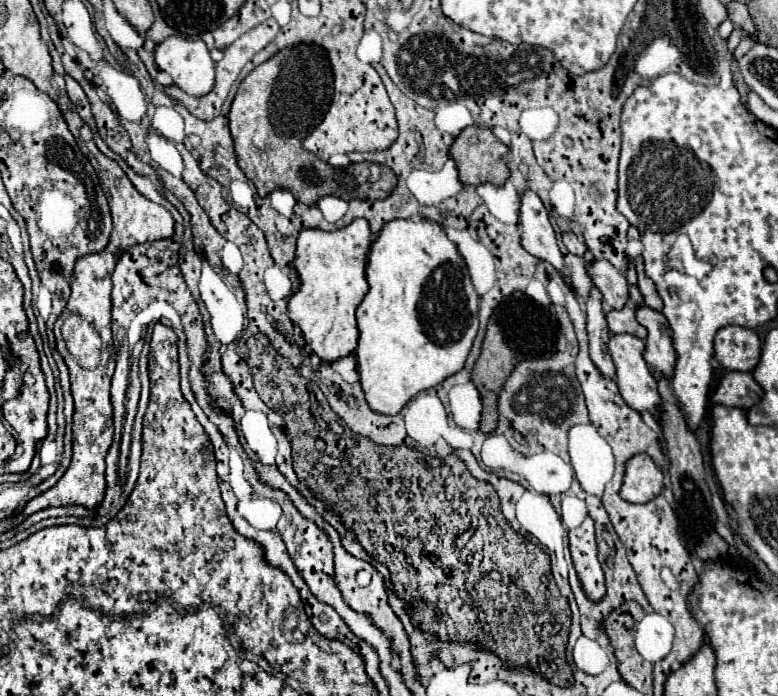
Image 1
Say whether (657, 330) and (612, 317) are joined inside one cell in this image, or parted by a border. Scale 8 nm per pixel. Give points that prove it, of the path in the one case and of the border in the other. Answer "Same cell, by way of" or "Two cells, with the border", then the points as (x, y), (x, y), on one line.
Two cells, with the border (634, 308), (634, 314), (637, 323), (639, 323), (639, 325), (642, 325), (647, 332), (647, 336), (643, 340)

